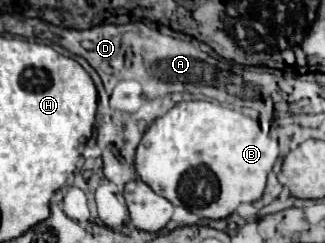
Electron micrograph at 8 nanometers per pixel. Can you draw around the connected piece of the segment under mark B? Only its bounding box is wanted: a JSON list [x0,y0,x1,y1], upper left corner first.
[136,101,278,219]

